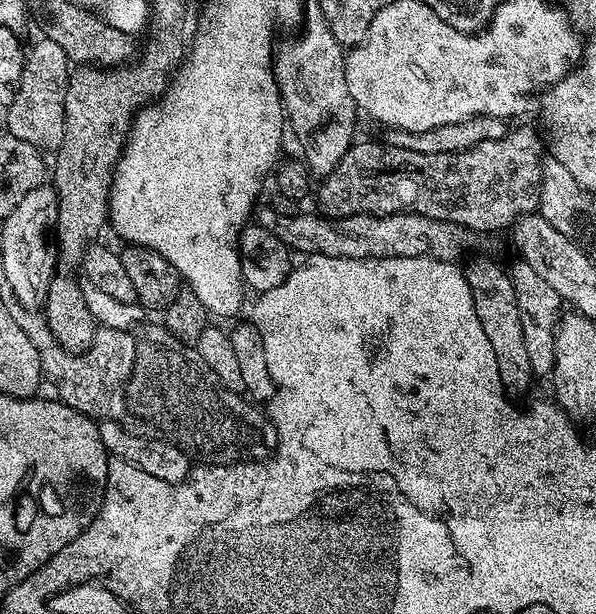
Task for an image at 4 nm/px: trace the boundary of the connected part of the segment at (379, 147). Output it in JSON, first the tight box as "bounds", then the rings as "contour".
{"bounds":[318,126,545,232],"contour":[[[519,126],[516,130],[514,127],[508,129],[501,140],[485,140],[485,144],[456,154],[426,154],[407,150],[404,146],[389,146],[382,141],[356,141],[349,152],[341,156],[341,164],[318,183],[318,213],[328,218],[344,218],[347,214],[420,214],[466,226],[472,232],[506,231],[517,219],[536,213],[539,208],[545,142],[536,130],[531,126]]]}

